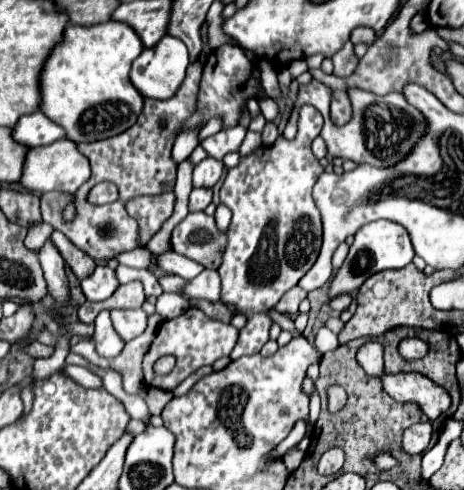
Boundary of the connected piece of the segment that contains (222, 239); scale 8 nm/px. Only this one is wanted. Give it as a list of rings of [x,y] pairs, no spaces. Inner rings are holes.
[[[188,213],[172,231],[172,249],[186,255],[206,269],[218,269],[226,247],[226,235],[218,233],[214,217],[206,213]]]

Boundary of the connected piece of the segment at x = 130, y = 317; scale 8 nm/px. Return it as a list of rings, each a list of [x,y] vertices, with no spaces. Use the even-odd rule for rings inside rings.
[[[142,309],[112,311],[112,325],[124,341],[130,341],[130,339],[138,337],[146,329],[146,321],[148,321],[148,317]]]

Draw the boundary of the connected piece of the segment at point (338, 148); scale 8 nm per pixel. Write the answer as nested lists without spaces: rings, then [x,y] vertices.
[[[314,79],[308,85],[300,85],[300,93],[298,93],[294,111],[290,115],[290,121],[288,121],[282,137],[288,141],[296,137],[298,113],[300,113],[302,105],[312,105],[322,113],[324,127],[320,131],[320,137],[324,139],[324,143],[328,147],[328,155],[340,157],[340,159],[350,159],[358,165],[366,163],[372,167],[392,167],[392,165],[400,163],[402,159],[406,159],[412,153],[412,149],[416,147],[416,143],[426,135],[426,129],[428,129],[426,117],[414,105],[408,103],[404,93],[388,93],[388,95],[380,97],[380,95],[366,93],[360,89],[350,91],[354,115],[342,127],[334,125],[330,119],[330,99],[332,99],[330,89],[326,85],[314,81]]]

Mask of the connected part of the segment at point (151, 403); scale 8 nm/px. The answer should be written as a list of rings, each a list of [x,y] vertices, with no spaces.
[[[142,389],[142,397],[148,403],[148,409],[152,411],[152,415],[160,415],[162,409],[166,407],[166,403],[174,397],[170,391],[160,391],[160,389]]]

